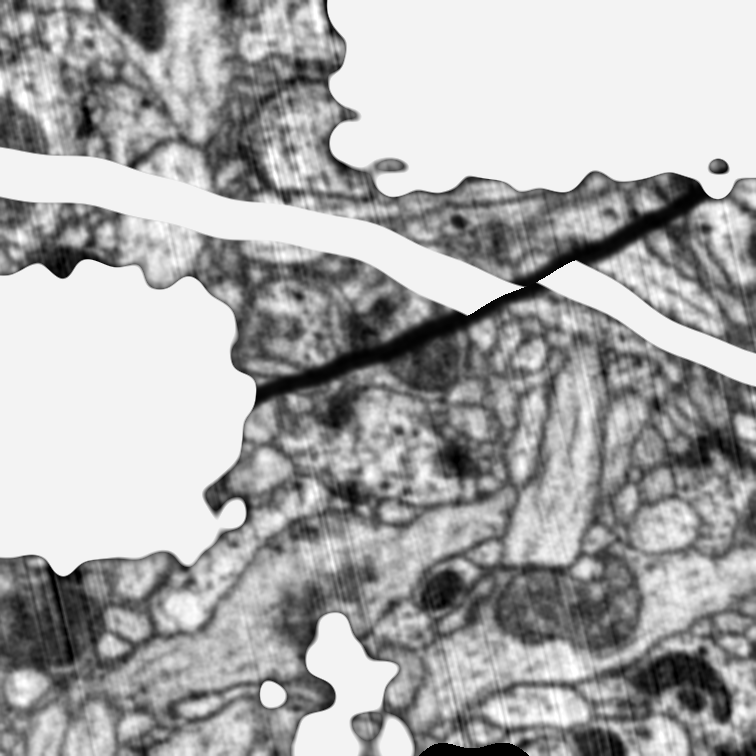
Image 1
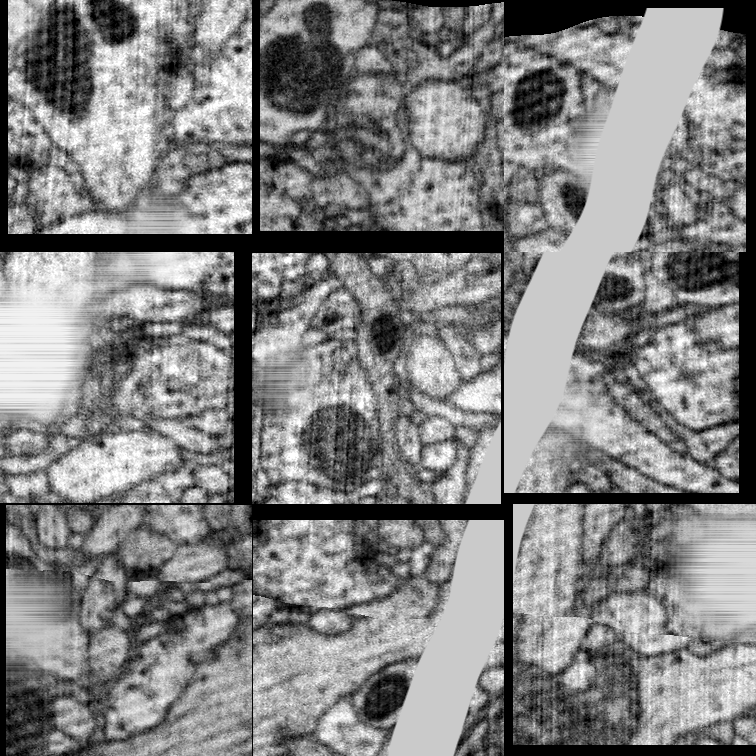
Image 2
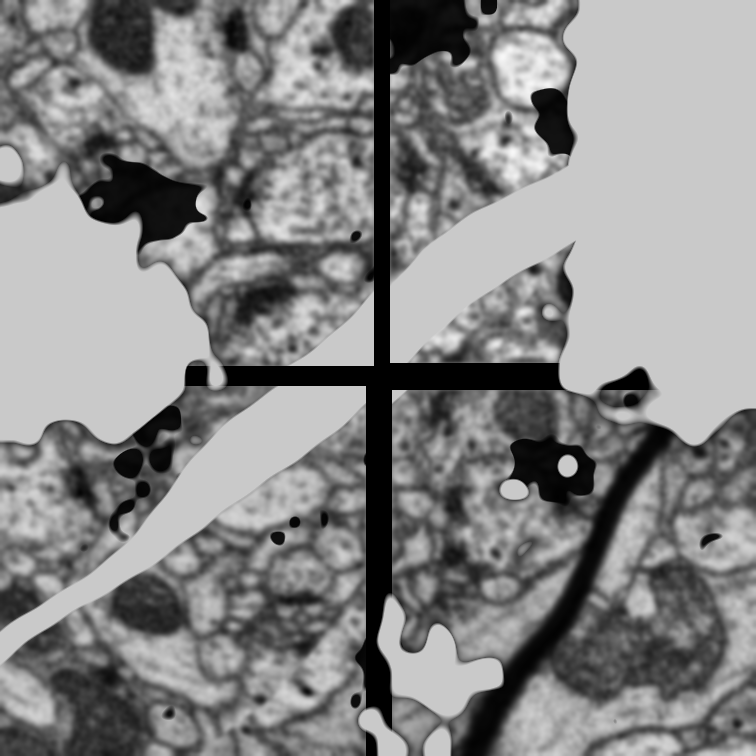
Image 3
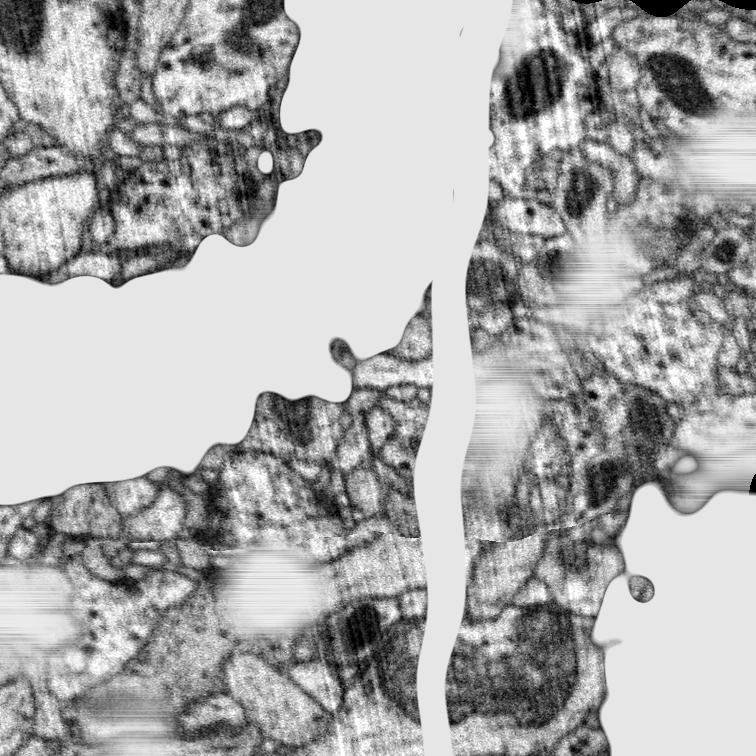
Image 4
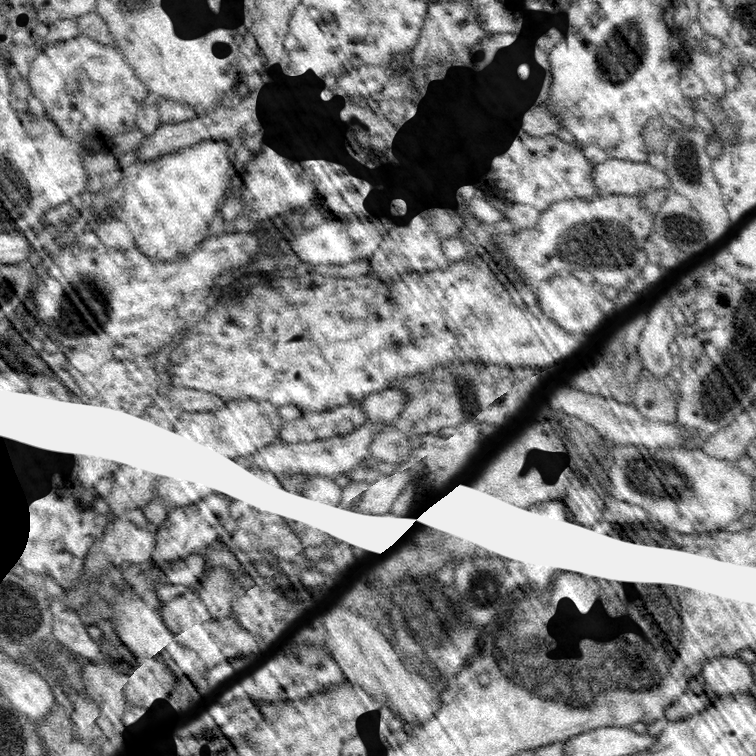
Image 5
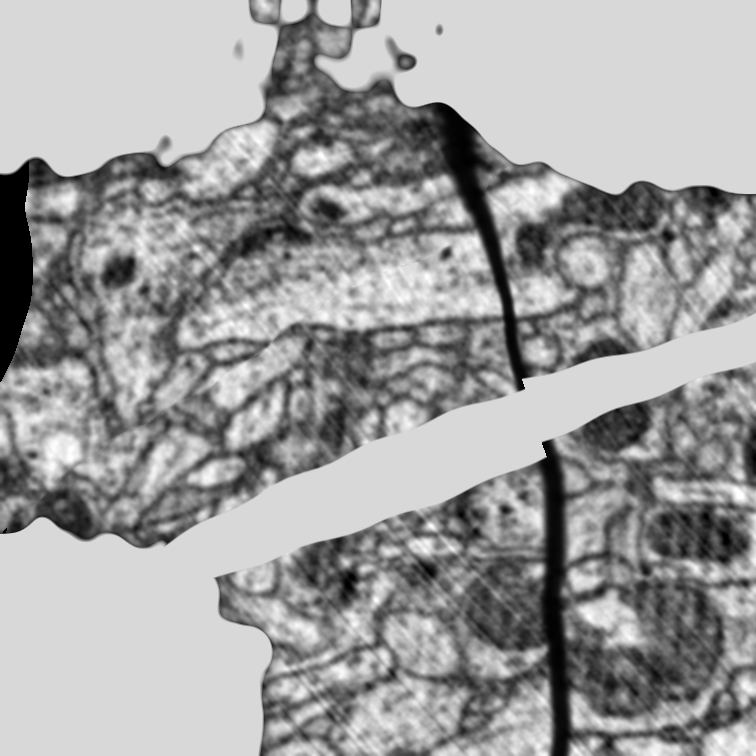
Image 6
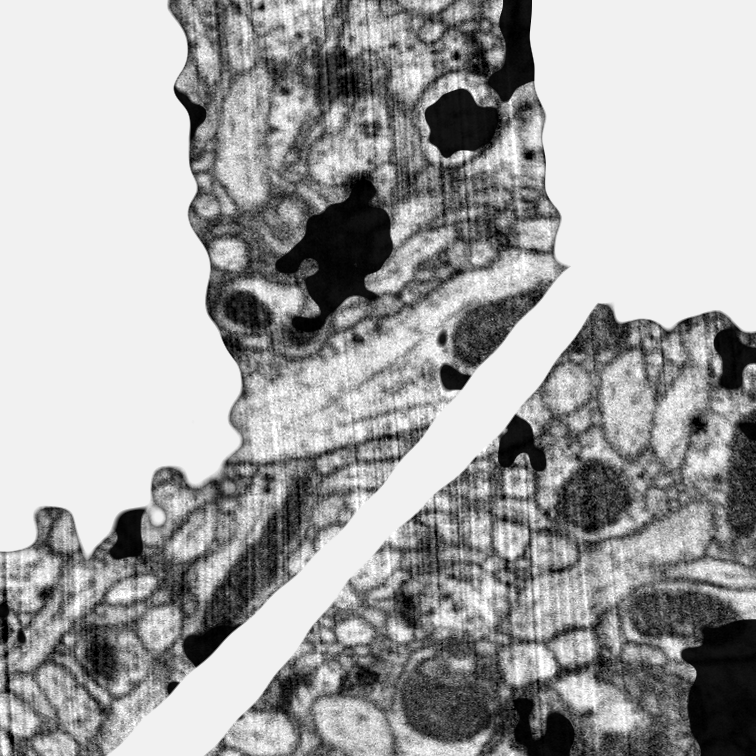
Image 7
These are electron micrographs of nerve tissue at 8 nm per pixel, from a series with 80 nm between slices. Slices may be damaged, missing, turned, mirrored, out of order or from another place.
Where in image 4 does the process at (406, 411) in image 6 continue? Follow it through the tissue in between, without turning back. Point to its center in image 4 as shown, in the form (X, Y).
(162, 521)

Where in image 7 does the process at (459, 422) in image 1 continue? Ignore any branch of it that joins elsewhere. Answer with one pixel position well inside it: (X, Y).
(548, 552)

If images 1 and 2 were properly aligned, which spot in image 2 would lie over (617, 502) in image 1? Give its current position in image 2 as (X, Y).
(586, 602)

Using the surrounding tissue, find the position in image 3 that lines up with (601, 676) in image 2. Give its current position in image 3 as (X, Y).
(667, 601)

